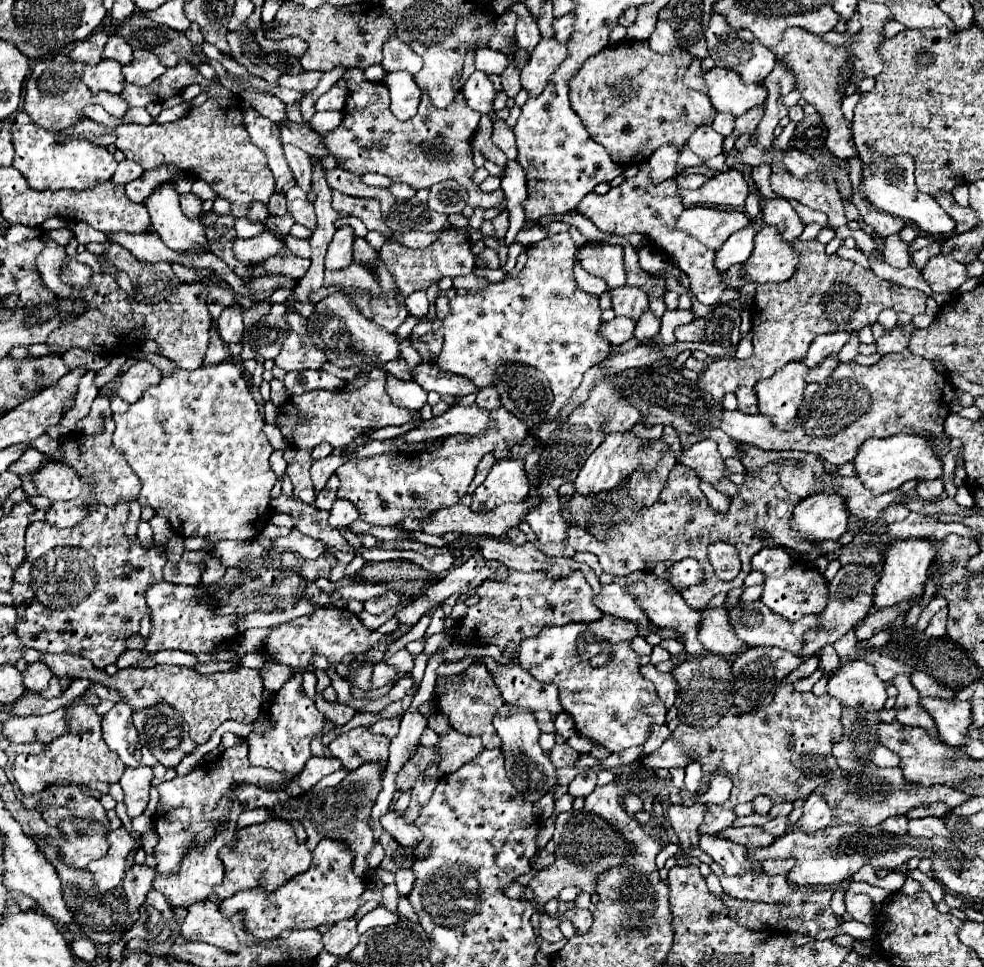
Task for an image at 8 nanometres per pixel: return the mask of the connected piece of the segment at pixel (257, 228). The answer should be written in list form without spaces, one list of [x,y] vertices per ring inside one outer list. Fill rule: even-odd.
[[[245,217],[236,219],[234,227],[237,231],[237,236],[243,239],[257,236],[265,230],[262,222],[251,222]]]

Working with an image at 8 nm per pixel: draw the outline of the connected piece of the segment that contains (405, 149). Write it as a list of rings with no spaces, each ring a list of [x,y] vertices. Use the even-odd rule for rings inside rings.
[[[347,69],[343,81],[347,81],[349,87],[343,121],[325,137],[327,149],[337,159],[339,167],[357,175],[379,173],[397,183],[407,183],[413,189],[423,189],[445,179],[455,179],[457,183],[467,187],[469,207],[493,209],[501,205],[501,189],[483,193],[479,185],[471,181],[475,165],[473,155],[469,153],[469,141],[479,125],[481,115],[475,113],[465,103],[465,99],[463,103],[455,103],[455,107],[451,109],[437,109],[423,93],[417,115],[409,121],[399,121],[395,115],[391,115],[389,91],[383,83],[367,81],[361,69]]]

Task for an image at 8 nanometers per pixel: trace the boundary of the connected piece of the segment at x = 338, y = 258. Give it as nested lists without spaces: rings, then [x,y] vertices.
[[[343,225],[333,235],[333,241],[329,243],[327,255],[325,255],[325,269],[345,269],[353,259],[353,229],[349,225]]]

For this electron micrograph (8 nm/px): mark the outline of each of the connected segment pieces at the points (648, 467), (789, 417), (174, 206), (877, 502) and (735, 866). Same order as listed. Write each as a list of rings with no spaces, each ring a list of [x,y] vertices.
[[[633,431],[627,433],[609,433],[605,441],[595,449],[595,453],[587,459],[583,469],[579,471],[579,477],[575,481],[575,493],[583,497],[591,497],[597,493],[613,491],[621,479],[627,479],[635,469],[643,469],[645,473],[653,471],[661,455],[669,451],[669,445],[657,441],[651,449],[643,449],[643,439],[633,435]]]
[[[789,363],[773,377],[761,379],[755,385],[755,395],[757,395],[757,407],[759,413],[771,417],[773,425],[791,431],[795,427],[797,419],[797,409],[803,401],[803,387],[805,383],[805,373],[809,369],[803,363]]]
[[[171,183],[159,185],[145,201],[153,231],[175,253],[205,253],[205,227],[187,219],[179,207],[179,193]]]
[[[825,477],[821,481],[821,491],[825,493],[833,493],[837,489],[847,489],[849,497],[847,497],[847,511],[851,515],[855,515],[857,519],[877,519],[881,515],[883,509],[887,509],[897,497],[903,494],[910,494],[921,480],[911,480],[904,483],[897,491],[889,491],[883,495],[873,495],[869,493],[863,483],[859,481],[859,477]]]
[[[701,835],[699,837],[699,849],[705,851],[715,863],[719,863],[725,871],[725,875],[745,875],[745,873],[763,873],[761,865],[749,865],[749,859],[745,857],[745,847],[719,839],[713,835]]]

